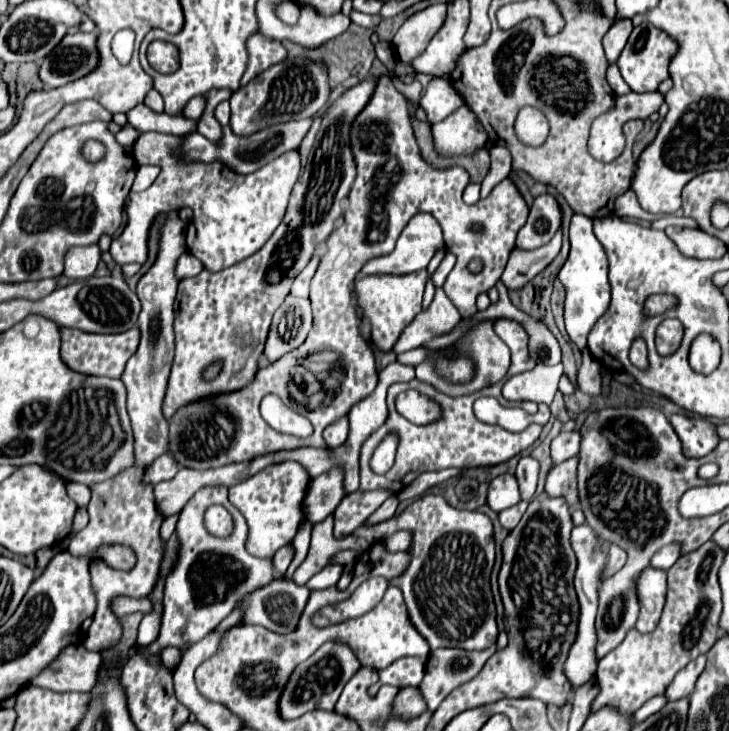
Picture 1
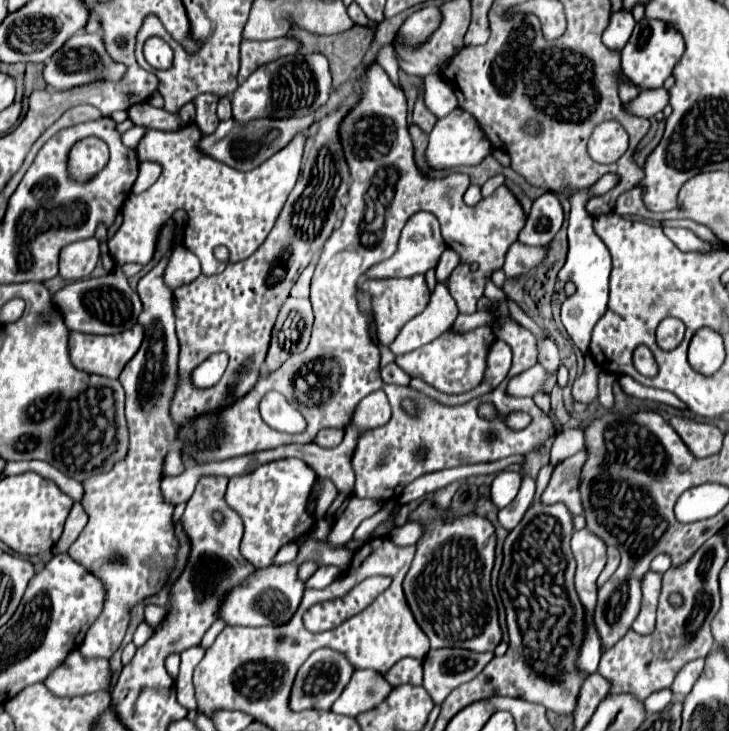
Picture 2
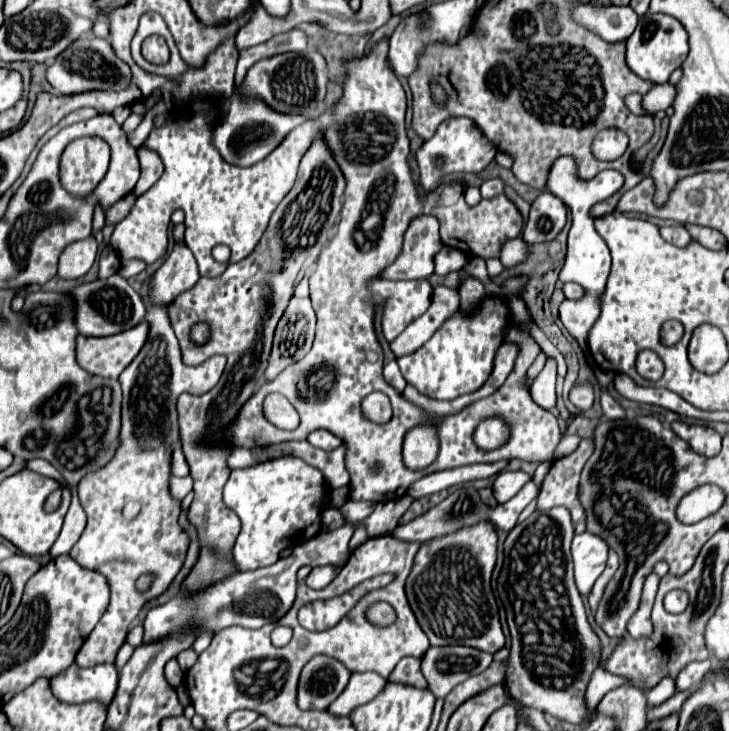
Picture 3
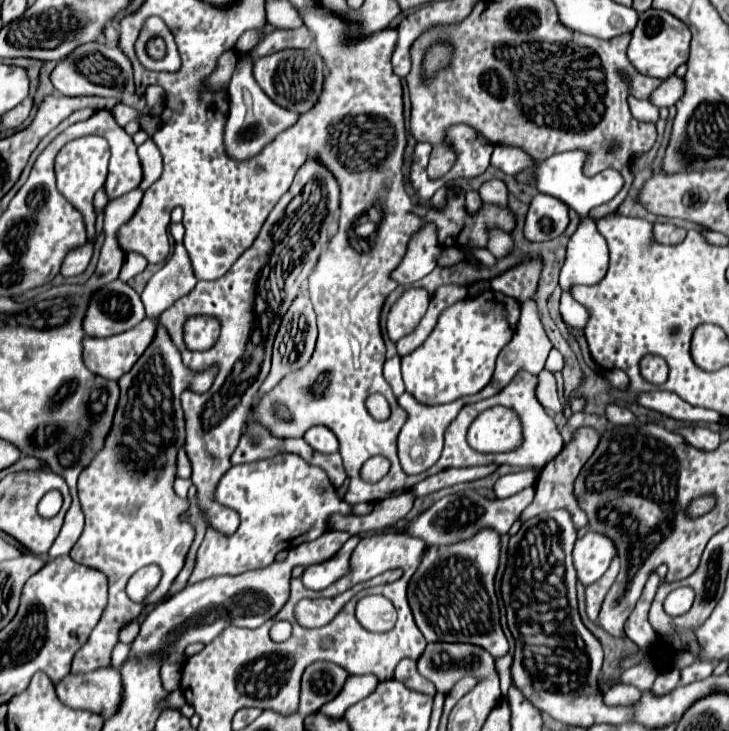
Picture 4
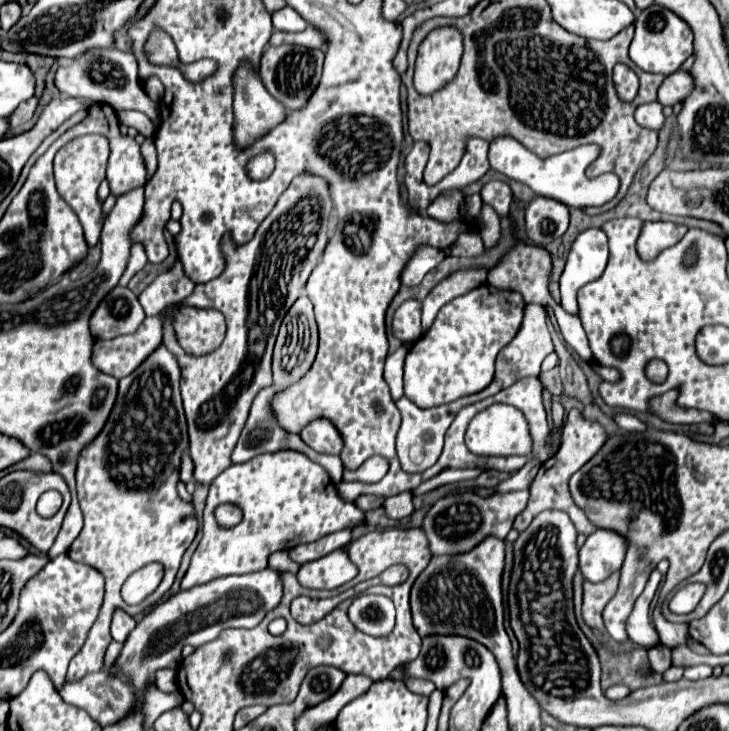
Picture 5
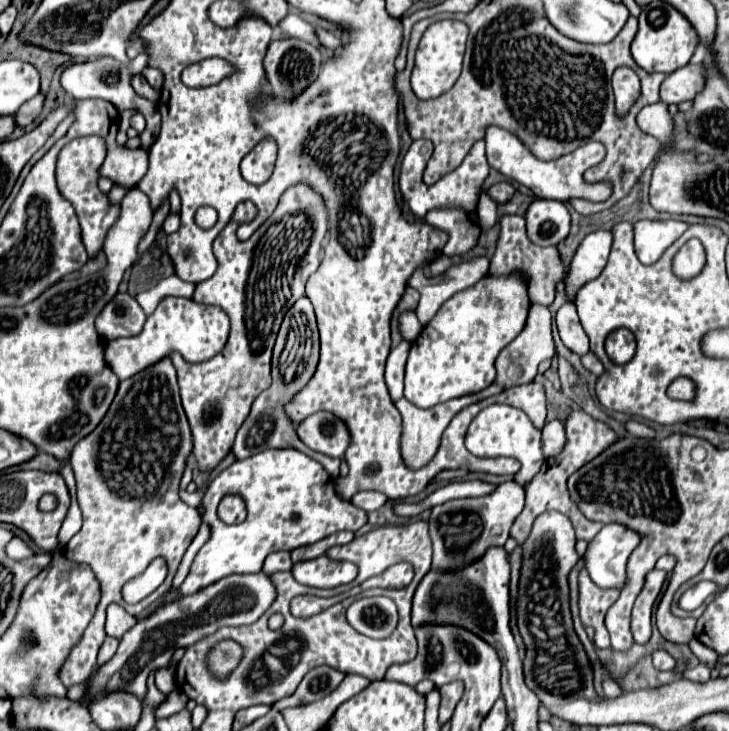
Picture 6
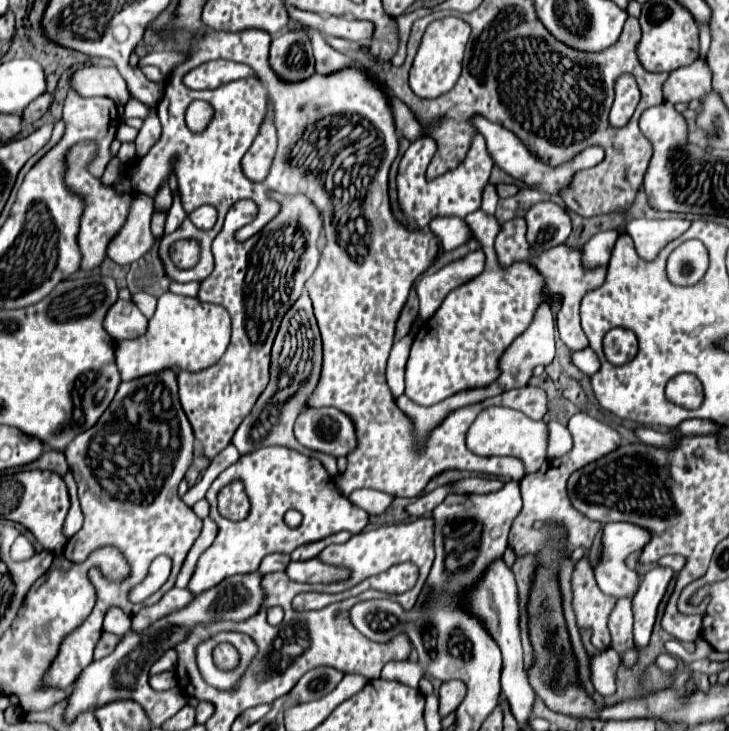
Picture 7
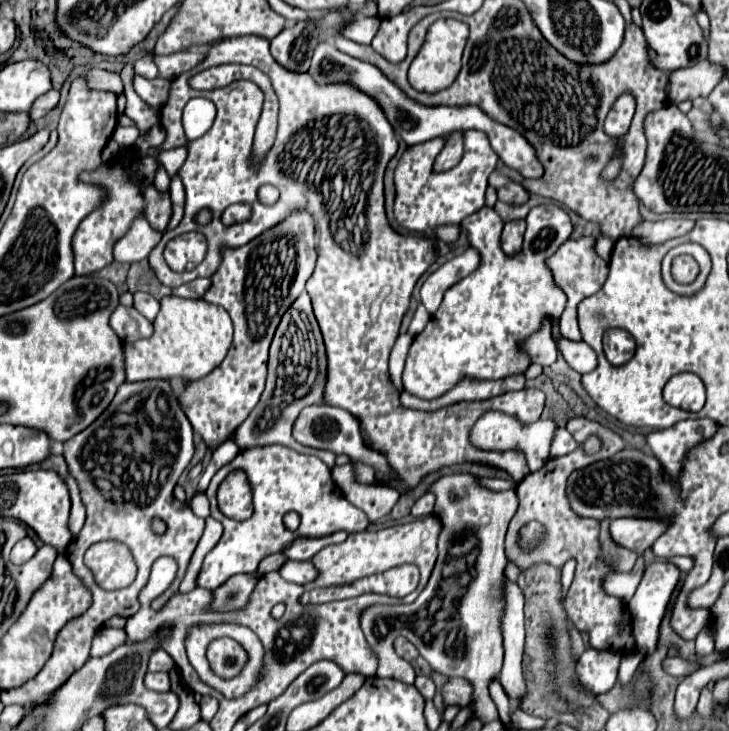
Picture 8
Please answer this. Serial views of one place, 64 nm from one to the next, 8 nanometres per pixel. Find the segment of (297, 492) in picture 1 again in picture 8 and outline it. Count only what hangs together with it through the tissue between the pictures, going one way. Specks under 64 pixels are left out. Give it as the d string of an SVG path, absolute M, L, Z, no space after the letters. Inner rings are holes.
M260 446L242 450L230 464L216 472L206 490L206 496L210 500L212 518L216 518L224 526L220 542L206 554L196 578L196 586L206 590L216 590L234 574L256 572L262 558L266 558L268 554L284 552L296 538L320 538L338 530L352 534L362 532L368 526L368 518L364 516L364 512L344 498L342 490L330 476L330 468L320 458L298 454L296 450L290 450L286 446ZM236 468L242 468L250 476L250 488L254 492L254 514L244 522L224 518L216 506L216 488ZM290 510L302 516L300 528L296 532L290 532L282 524L284 514Z

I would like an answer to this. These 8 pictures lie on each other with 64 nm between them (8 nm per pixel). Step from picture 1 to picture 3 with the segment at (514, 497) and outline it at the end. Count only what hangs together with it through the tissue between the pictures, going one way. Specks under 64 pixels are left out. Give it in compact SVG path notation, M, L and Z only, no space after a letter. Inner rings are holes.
M500 472L492 484L492 492L494 492L494 498L498 504L504 504L508 498L516 496L516 492L530 480L528 474L524 472Z

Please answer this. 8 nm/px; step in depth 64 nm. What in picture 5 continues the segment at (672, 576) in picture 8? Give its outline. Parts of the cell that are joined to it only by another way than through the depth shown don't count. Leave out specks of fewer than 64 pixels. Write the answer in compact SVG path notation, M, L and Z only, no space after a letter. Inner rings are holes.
M654 570L650 574L650 580L644 588L644 592L640 594L640 598L636 600L634 604L634 610L626 622L626 632L628 632L628 638L638 644L638 646L644 646L644 648L652 648L652 646L658 646L660 644L660 638L658 638L658 632L654 628L654 624L650 622L650 604L652 604L652 598L658 590L662 582L662 574L658 570Z

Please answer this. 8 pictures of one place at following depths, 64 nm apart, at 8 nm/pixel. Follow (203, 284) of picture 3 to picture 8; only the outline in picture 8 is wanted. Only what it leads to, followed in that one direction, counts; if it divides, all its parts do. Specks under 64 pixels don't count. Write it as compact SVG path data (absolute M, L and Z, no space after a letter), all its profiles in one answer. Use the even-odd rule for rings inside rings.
M232 204L228 206L222 214L222 223L224 226L238 224L238 222L246 222L252 214L252 206L246 206L246 204ZM294 210L280 224L262 232L260 236L256 236L254 240L250 240L240 248L224 248L222 262L218 270L210 276L212 284L206 290L204 300L226 308L226 312L230 314L234 322L234 342L232 342L234 350L228 350L222 364L216 366L208 376L194 382L186 382L184 392L180 394L180 404L184 414L188 416L194 432L202 436L202 440L212 452L228 440L228 436L242 424L244 418L248 418L252 408L258 404L260 394L264 392L268 348L270 348L272 336L276 332L276 326L282 314L304 292L304 284L312 276L314 264L316 264L316 222L308 210ZM232 472L218 488L218 508L232 520L246 520L252 516L252 492L248 492L248 480L242 472Z

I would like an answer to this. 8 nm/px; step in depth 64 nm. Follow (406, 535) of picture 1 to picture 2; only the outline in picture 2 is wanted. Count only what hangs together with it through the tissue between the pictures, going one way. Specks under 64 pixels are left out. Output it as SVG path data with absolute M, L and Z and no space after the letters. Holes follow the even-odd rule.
M407 522L403 526L396 526L390 533L390 539L398 546L415 545L420 539L422 526L417 522Z

